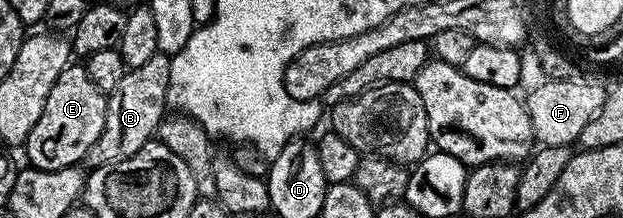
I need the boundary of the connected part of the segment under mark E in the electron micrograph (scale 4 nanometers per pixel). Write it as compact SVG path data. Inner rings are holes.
M70 64L63 72L59 72L59 80L55 80L55 85L43 104L43 116L35 120L35 128L31 128L31 136L27 136L27 140L23 143L23 151L25 150L26 156L29 157L30 167L38 170L62 170L68 166L78 165L88 154L91 144L95 144L95 140L99 140L103 132L109 103L107 94L96 87L84 65L77 65L79 66Z

